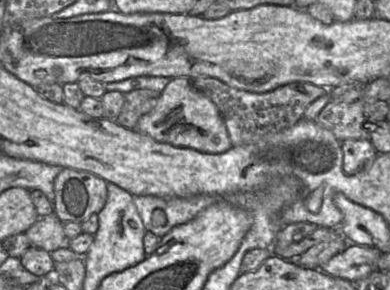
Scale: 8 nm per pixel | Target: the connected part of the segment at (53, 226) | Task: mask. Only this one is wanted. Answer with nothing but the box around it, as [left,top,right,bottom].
[25,213,68,253]

